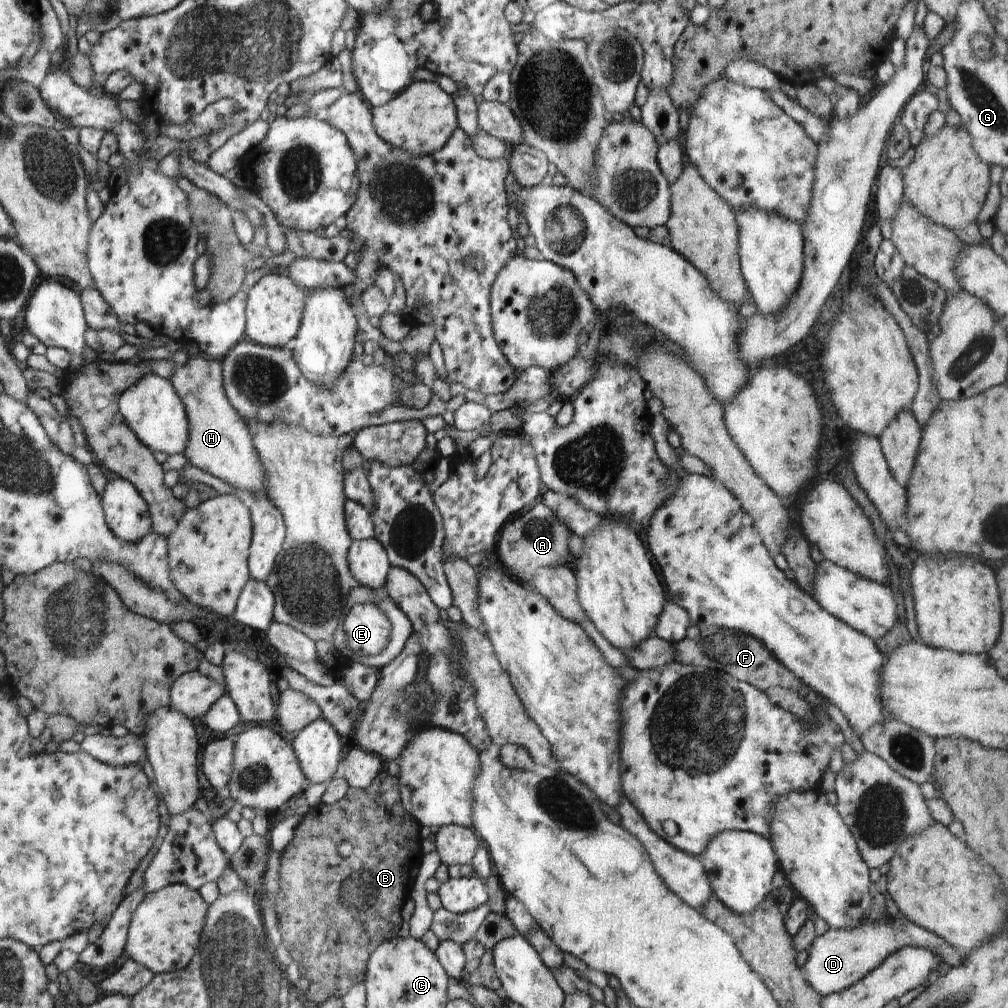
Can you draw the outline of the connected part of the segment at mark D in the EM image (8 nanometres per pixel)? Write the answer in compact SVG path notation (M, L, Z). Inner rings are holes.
M892 919L876 922L864 921L858 927L846 929L828 929L822 936L817 936L808 948L808 958L804 966L805 979L821 997L846 990L862 980L868 973L878 968L887 956L901 948L922 947L943 958L948 966L955 967L963 963L964 955L949 945L943 938L908 919Z

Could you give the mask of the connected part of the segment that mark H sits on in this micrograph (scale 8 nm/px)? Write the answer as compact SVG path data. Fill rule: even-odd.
M201 354L188 356L184 364L174 362L174 373L168 380L183 400L187 412L188 440L184 452L187 461L241 491L267 496L265 471L247 422L228 402L223 385L222 361Z

